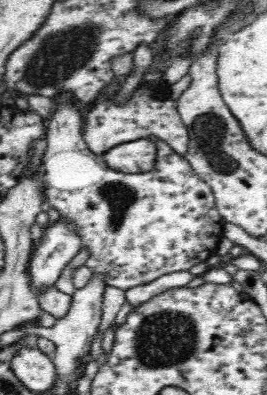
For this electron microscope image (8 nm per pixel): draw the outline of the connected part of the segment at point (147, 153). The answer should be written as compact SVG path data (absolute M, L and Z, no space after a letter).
M148 138L137 139L112 147L103 157L111 169L122 173L152 171L158 157L157 145Z

